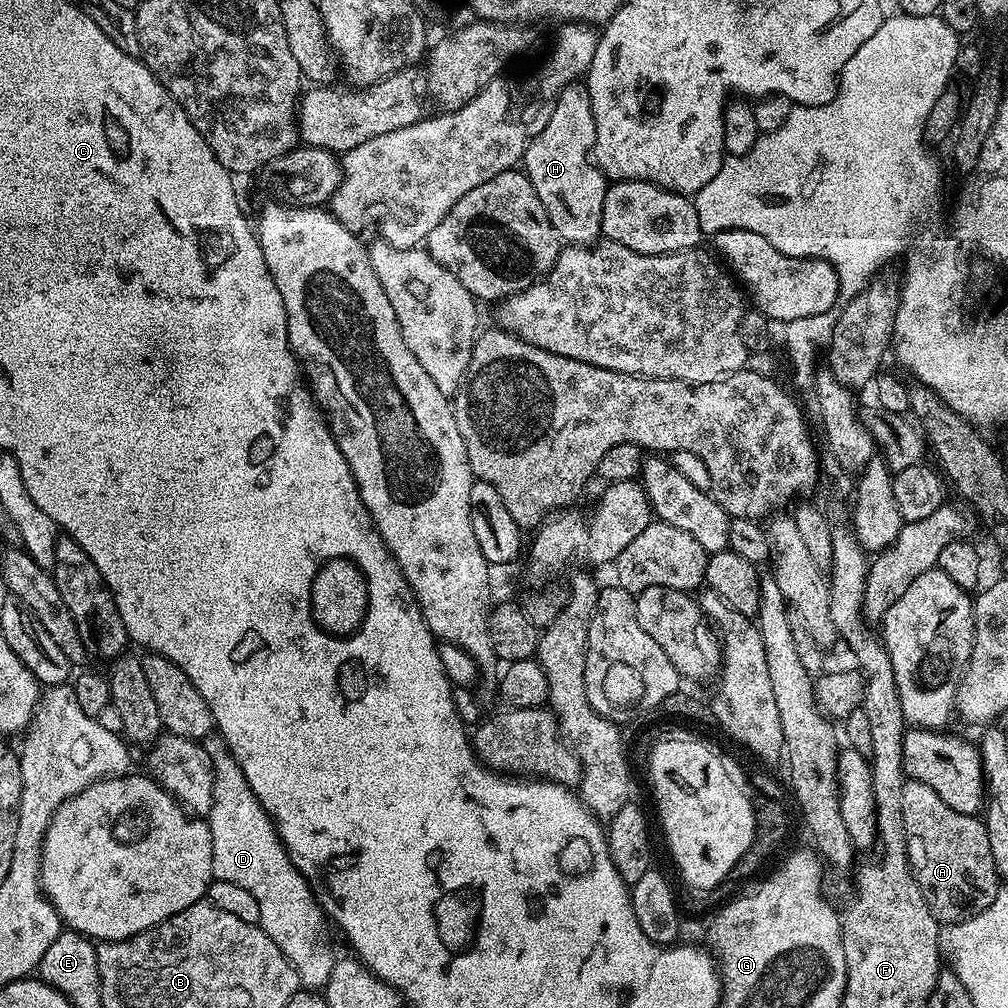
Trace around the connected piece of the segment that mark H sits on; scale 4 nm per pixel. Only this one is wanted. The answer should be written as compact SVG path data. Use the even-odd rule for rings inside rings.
M575 82L561 89L555 97L556 105L548 116L548 121L540 128L540 133L529 139L528 147L522 159L522 171L528 181L534 186L542 206L546 206L548 221L554 226L556 235L561 241L572 246L591 246L601 239L600 223L602 222L602 202L608 193L606 177L596 167L593 156L596 146L596 131L594 130L594 114L592 99L583 83Z

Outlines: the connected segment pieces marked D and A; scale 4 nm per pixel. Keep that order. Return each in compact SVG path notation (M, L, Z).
M213 734L203 741L214 770L214 803L207 814L212 839L212 875L250 890L258 901L260 929L286 954L300 979L301 989L322 990L337 957L324 948L326 917L308 879L290 862L288 851L276 833L276 824L258 802L228 745Z
M908 778L902 786L902 826L906 834L908 866L922 890L922 898L926 898L926 906L930 906L937 920L945 925L959 924L994 902L994 894L1002 886L1002 877L996 870L994 854L990 854L990 838L986 838L986 826L979 815L967 816L950 810L930 786Z

